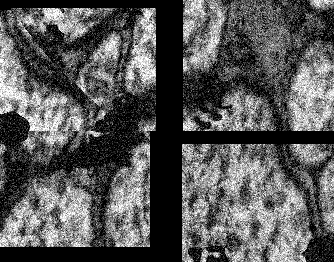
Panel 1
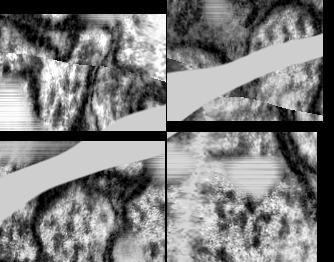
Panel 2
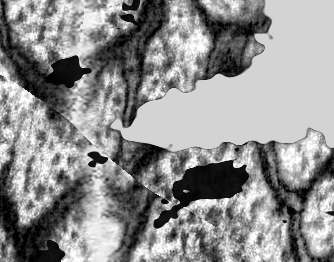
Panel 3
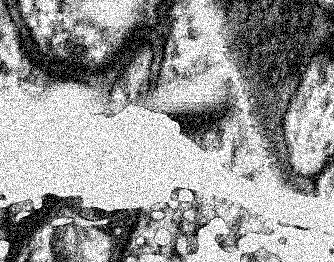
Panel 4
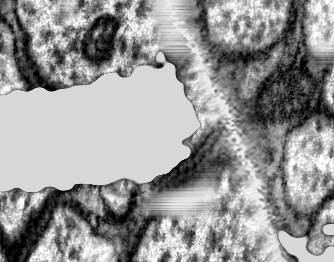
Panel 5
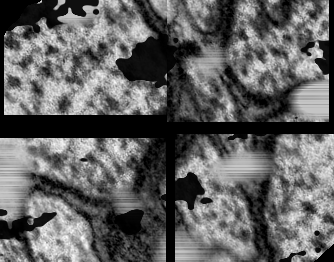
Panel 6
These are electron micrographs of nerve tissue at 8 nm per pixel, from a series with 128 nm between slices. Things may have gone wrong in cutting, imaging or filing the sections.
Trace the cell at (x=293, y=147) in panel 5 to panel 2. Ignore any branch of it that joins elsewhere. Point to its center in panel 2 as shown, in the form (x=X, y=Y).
(x=290, y=73)

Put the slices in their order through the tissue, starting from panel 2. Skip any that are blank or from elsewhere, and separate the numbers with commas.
2, 1, 6, 4, 3, 5

